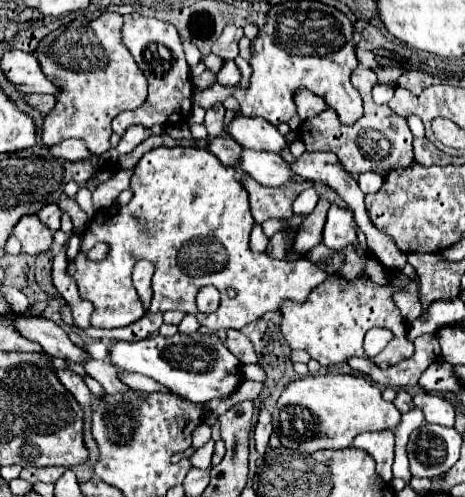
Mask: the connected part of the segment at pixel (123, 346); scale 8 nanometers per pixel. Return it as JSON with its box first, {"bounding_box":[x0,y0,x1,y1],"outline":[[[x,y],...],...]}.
{"bounding_box":[111,332,243,404],"outline":[[[177,332],[171,338],[145,338],[139,342],[113,342],[111,362],[123,370],[139,372],[155,382],[167,386],[173,394],[187,398],[195,404],[205,404],[211,400],[229,398],[243,378],[243,362],[233,356],[233,352],[221,342],[217,334],[181,334]]]}

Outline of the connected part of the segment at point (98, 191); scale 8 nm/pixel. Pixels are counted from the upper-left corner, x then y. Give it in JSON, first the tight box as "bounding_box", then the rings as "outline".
{"bounding_box":[93,170,131,210],"outline":[[[117,170],[107,182],[99,184],[95,190],[93,190],[93,206],[99,210],[99,208],[109,208],[113,206],[115,198],[125,190],[129,188],[129,180],[131,180],[131,170]]]}

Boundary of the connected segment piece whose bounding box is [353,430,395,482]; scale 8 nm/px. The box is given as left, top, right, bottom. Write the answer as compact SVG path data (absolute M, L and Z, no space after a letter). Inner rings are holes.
M381 430L381 432L371 432L371 434L361 434L357 440L353 440L355 448L365 450L375 462L377 462L377 474L385 480L393 480L393 450L395 450L395 434L391 430Z

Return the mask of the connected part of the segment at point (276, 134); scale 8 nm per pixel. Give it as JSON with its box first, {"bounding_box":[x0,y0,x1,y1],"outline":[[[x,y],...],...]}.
{"bounding_box":[229,116,289,152],"outline":[[[235,116],[229,126],[231,138],[235,138],[243,148],[259,150],[259,152],[275,152],[289,148],[287,138],[277,130],[277,126],[269,124],[265,118],[245,118]]]}

